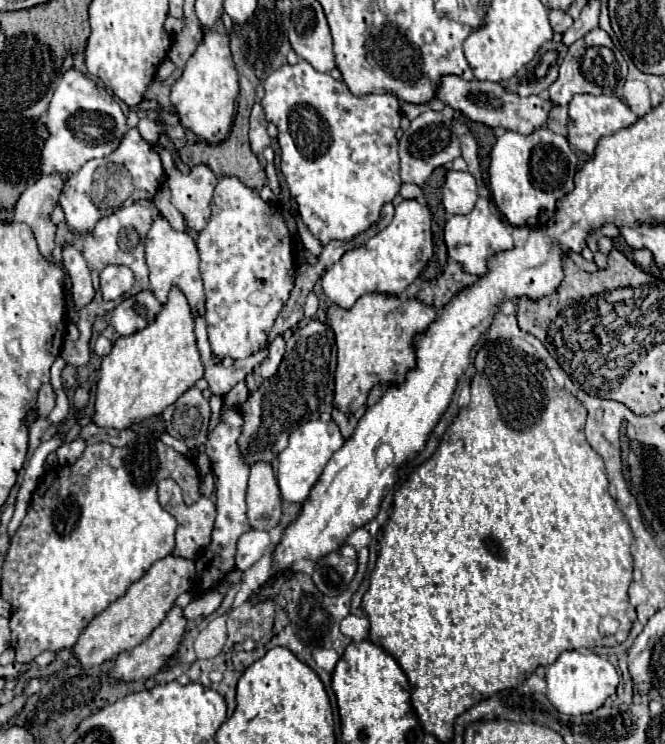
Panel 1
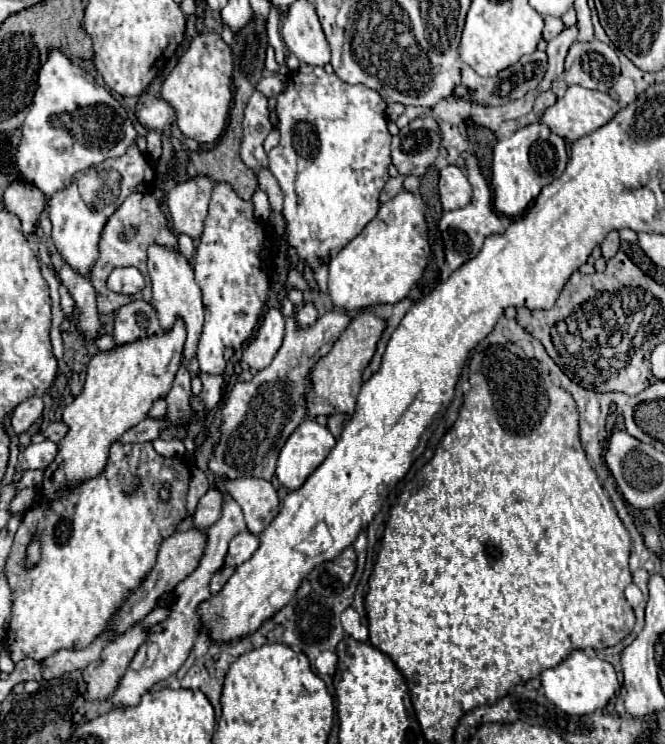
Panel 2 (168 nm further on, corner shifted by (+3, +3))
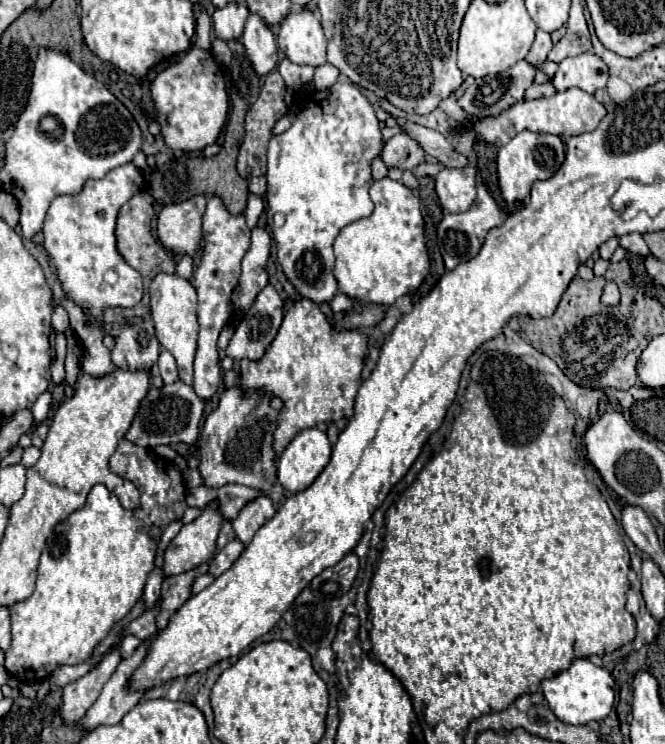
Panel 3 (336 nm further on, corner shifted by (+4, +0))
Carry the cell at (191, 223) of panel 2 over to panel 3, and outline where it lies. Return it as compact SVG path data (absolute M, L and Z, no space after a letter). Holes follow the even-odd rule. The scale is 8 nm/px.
M196 194L184 202L168 204L158 214L158 236L166 250L194 256L202 240L202 216L206 196Z

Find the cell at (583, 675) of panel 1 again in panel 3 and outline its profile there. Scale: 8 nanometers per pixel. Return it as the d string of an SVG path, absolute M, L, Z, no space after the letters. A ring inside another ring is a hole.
M576 658L568 670L564 670L552 678L546 678L540 684L544 700L548 702L552 712L562 722L574 724L574 726L606 718L614 708L614 698L616 698L614 686L616 686L616 682L614 682L612 674L606 668L592 664L588 658Z

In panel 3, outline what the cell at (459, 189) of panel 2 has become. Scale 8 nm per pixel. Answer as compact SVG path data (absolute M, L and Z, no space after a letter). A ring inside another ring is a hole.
M476 164L466 168L442 168L436 174L436 194L446 212L464 212L476 198Z

